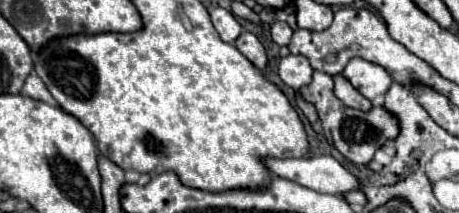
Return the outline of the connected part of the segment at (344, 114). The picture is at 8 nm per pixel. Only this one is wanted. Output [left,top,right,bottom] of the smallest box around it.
[300,71,400,165]

